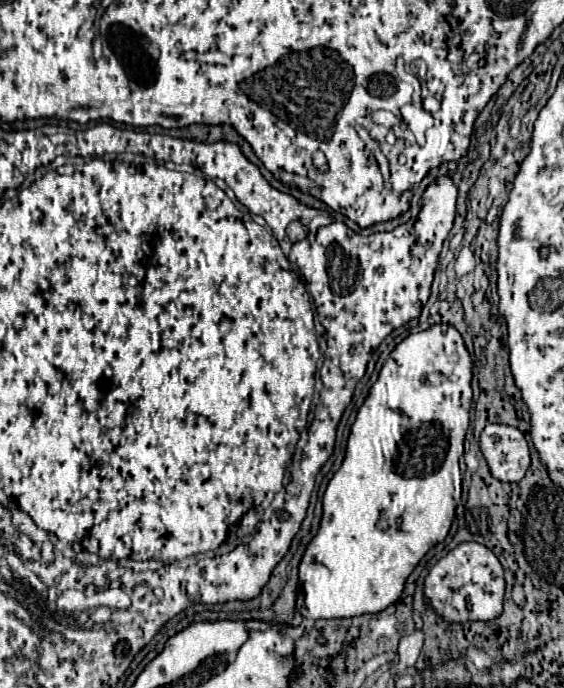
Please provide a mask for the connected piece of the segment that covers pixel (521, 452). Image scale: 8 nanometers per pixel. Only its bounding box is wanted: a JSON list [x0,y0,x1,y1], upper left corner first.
[479,425,529,483]

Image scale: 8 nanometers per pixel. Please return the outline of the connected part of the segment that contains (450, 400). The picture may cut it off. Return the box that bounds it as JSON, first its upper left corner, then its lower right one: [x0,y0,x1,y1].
[297,323,473,619]

